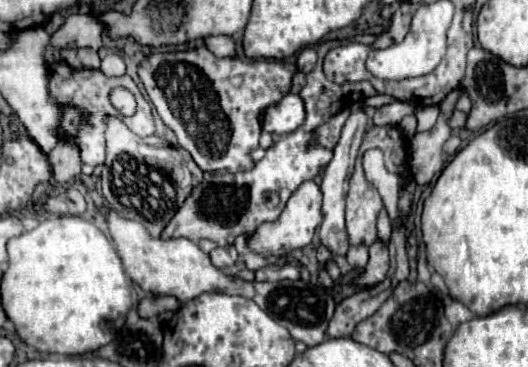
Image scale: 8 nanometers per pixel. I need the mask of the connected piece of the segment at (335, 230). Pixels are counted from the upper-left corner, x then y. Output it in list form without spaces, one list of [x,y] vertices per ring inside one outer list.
[[[362,101],[352,105],[352,113],[350,113],[350,119],[346,121],[346,127],[342,129],[342,137],[338,141],[338,147],[334,147],[334,157],[332,161],[326,165],[324,169],[324,177],[322,177],[322,225],[318,229],[318,235],[320,235],[320,241],[326,249],[332,251],[332,255],[346,255],[348,253],[348,233],[346,233],[346,223],[344,223],[344,199],[346,199],[346,191],[348,191],[348,181],[350,181],[350,175],[354,171],[354,161],[356,161],[356,155],[358,155],[358,147],[362,143],[362,137],[364,137],[364,131],[366,131],[366,113],[362,109]]]

